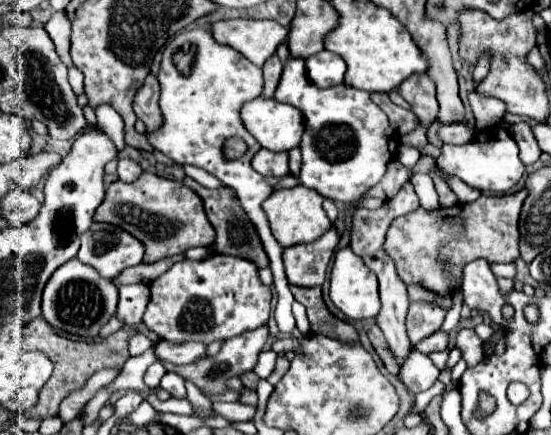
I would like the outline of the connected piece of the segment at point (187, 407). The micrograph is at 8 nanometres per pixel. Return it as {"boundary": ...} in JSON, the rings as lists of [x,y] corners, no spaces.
{"boundary":[[[154,394],[148,396],[148,402],[162,412],[172,412],[172,414],[182,414],[182,416],[192,416],[194,414],[194,406],[190,400],[178,400],[178,398],[168,398],[166,402],[160,402]]]}

